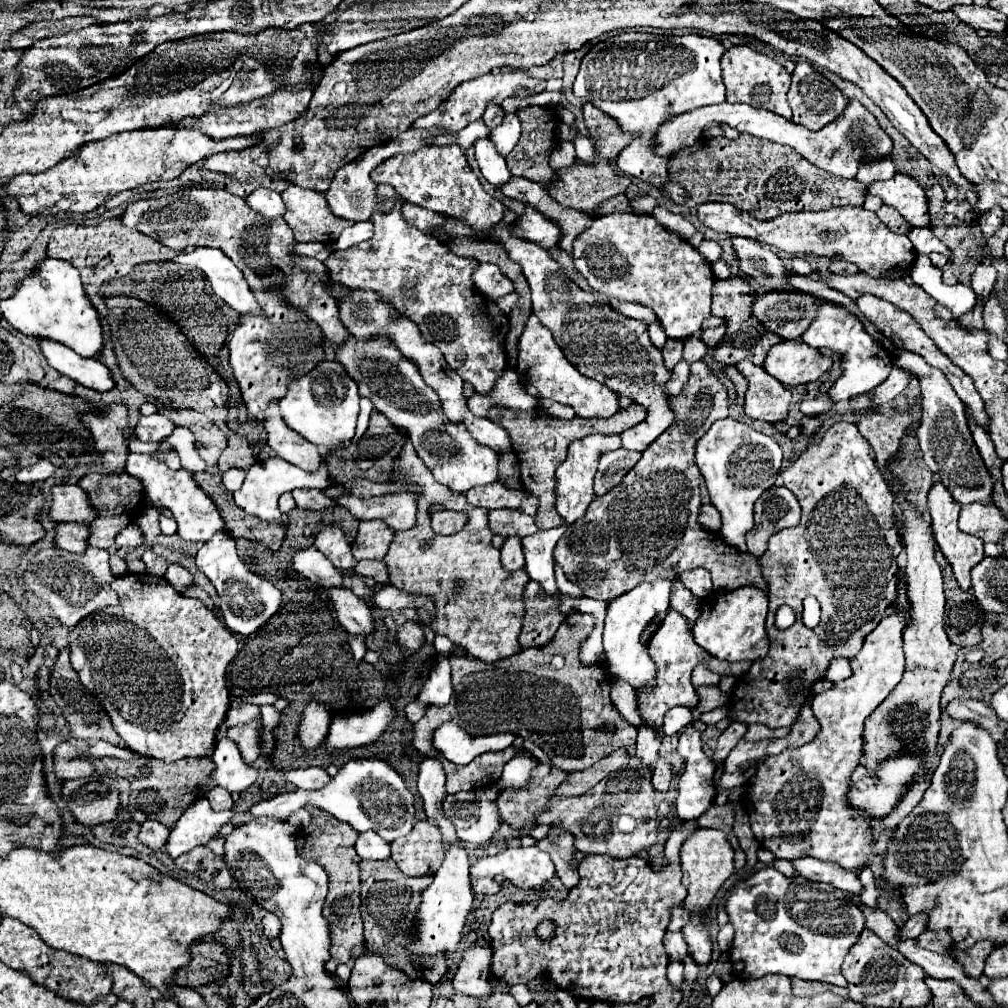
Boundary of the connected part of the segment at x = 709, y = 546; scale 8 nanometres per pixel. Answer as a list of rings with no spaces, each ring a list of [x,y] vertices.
[[[699,360],[691,364],[685,390],[677,396],[669,396],[669,406],[675,414],[675,422],[663,436],[643,450],[641,460],[617,486],[603,496],[595,496],[587,514],[565,530],[555,548],[555,562],[587,598],[605,602],[633,590],[639,582],[667,578],[673,582],[669,610],[681,612],[689,628],[693,628],[701,605],[681,584],[681,572],[691,568],[709,570],[715,590],[757,586],[767,592],[767,580],[761,576],[759,560],[755,556],[737,552],[727,546],[717,532],[703,530],[697,524],[701,508],[701,472],[695,464],[695,444],[715,420],[729,416],[727,390]]]

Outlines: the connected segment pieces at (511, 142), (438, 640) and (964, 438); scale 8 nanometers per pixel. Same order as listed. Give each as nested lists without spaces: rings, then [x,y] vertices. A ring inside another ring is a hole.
[[[505,114],[501,126],[497,126],[491,132],[491,140],[501,156],[507,156],[515,148],[515,144],[519,142],[519,136],[521,136],[521,124],[517,114]]]
[[[435,634],[434,646],[438,654],[444,656],[449,656],[452,654],[455,648],[453,643],[447,637],[440,634]]]
[[[899,350],[895,354],[895,366],[911,372],[919,384],[921,384],[921,424],[917,428],[917,440],[923,450],[923,458],[931,472],[939,474],[943,486],[953,494],[959,504],[971,504],[971,502],[987,502],[991,500],[993,492],[993,480],[977,452],[977,446],[973,442],[965,406],[951,388],[949,380],[941,370],[925,368],[923,358],[915,358],[915,354]]]

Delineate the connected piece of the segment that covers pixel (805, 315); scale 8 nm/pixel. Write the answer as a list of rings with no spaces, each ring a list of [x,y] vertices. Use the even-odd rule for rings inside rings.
[[[767,292],[753,300],[755,318],[783,340],[799,340],[817,312],[815,296],[805,292]]]

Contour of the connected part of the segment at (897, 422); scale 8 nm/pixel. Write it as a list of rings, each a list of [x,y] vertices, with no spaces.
[[[863,394],[857,398],[851,398],[851,404],[855,406],[855,412],[859,414],[859,432],[865,436],[865,440],[875,450],[875,460],[879,468],[885,468],[893,454],[899,450],[901,436],[905,434],[907,426],[911,424],[909,412],[895,410],[893,414],[885,416],[879,412],[871,412],[871,396]]]

